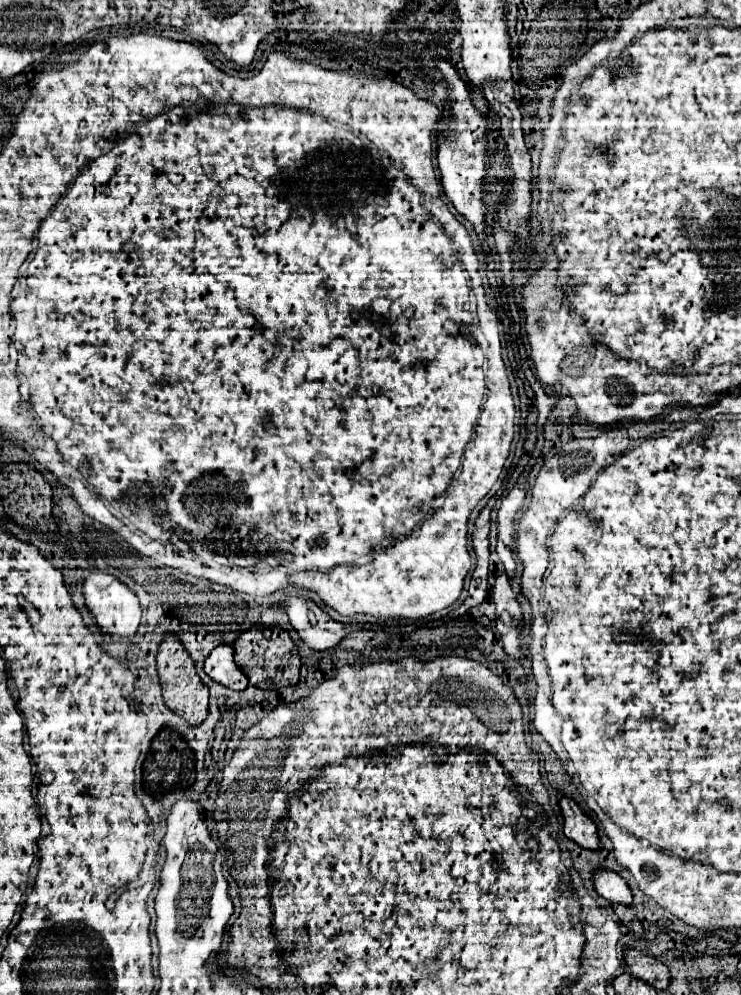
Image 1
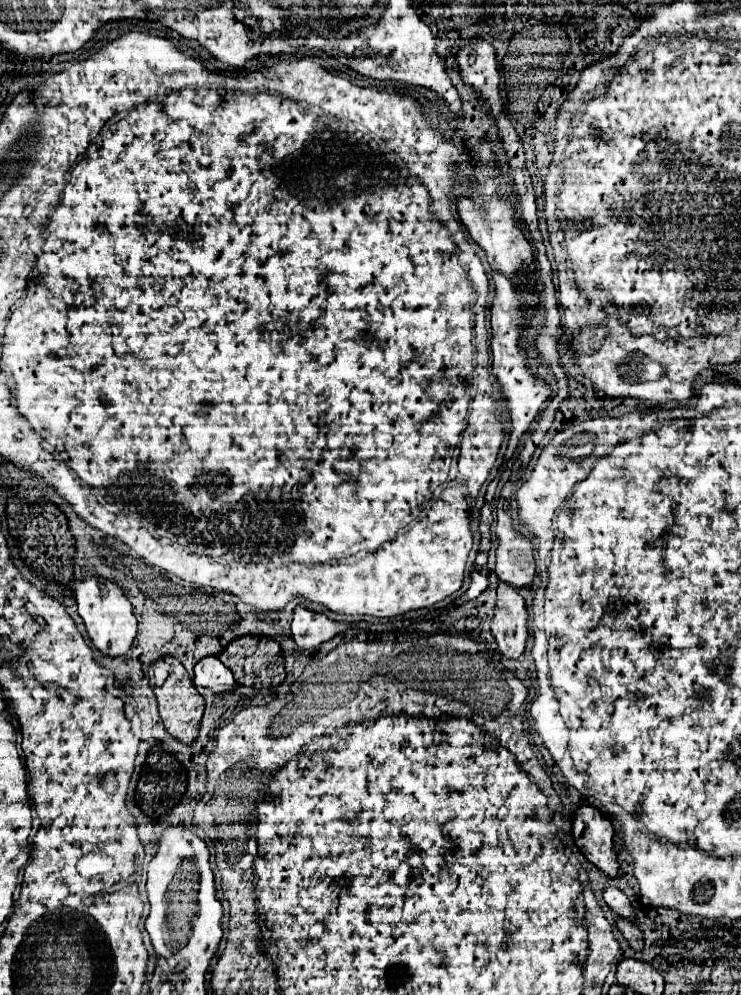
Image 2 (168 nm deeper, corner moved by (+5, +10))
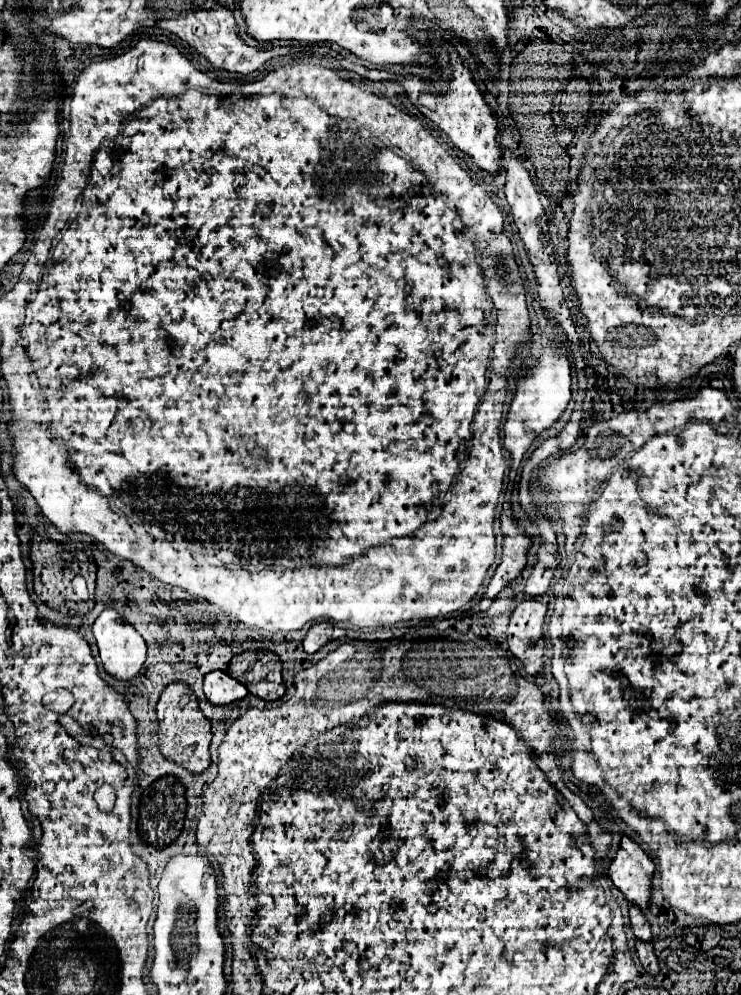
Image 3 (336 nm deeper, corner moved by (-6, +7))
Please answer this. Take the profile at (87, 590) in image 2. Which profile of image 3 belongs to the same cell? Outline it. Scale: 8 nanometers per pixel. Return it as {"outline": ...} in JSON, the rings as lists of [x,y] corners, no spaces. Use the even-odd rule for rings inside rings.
{"outline":[[[106,608],[94,622],[92,626],[94,636],[96,636],[96,646],[100,652],[100,660],[104,664],[104,670],[114,676],[116,680],[124,680],[130,682],[132,678],[136,678],[144,666],[146,660],[146,642],[144,638],[134,630],[134,626],[122,622],[120,614],[114,608]]]}

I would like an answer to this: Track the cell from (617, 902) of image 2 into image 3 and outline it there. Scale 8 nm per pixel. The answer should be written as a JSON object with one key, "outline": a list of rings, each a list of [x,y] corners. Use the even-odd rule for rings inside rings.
{"outline":[[[630,906],[630,928],[634,932],[634,936],[642,942],[652,942],[652,932],[650,932],[650,924],[646,920],[646,916],[636,908]]]}

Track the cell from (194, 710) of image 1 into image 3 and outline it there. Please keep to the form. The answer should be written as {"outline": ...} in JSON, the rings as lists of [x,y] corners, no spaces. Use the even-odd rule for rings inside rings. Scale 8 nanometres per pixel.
{"outline":[[[184,684],[166,686],[166,690],[158,700],[156,714],[158,714],[158,736],[160,736],[162,756],[174,760],[176,764],[182,764],[192,774],[202,774],[210,766],[208,746],[212,740],[212,732],[210,732],[210,722],[198,708],[198,700],[190,692],[190,688]]]}

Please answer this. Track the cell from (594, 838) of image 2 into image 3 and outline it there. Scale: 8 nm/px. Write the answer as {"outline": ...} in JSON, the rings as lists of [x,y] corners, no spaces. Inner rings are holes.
{"outline":[[[622,836],[616,858],[608,870],[610,880],[626,896],[626,900],[646,914],[650,908],[650,890],[654,876],[654,862],[648,854],[628,836]]]}

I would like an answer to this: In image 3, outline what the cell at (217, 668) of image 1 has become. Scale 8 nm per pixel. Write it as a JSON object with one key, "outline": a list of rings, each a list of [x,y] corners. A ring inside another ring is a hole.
{"outline":[[[210,672],[204,678],[204,694],[210,704],[226,706],[236,700],[242,700],[248,690],[238,680],[230,678],[226,672]]]}

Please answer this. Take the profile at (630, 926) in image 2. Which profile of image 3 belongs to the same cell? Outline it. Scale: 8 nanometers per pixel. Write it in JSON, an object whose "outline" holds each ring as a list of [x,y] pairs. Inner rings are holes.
{"outline":[[[636,942],[636,952],[638,952],[640,964],[644,966],[644,970],[646,970],[650,976],[656,976],[656,974],[658,974],[658,958],[656,958],[656,954],[654,954],[652,944]]]}

